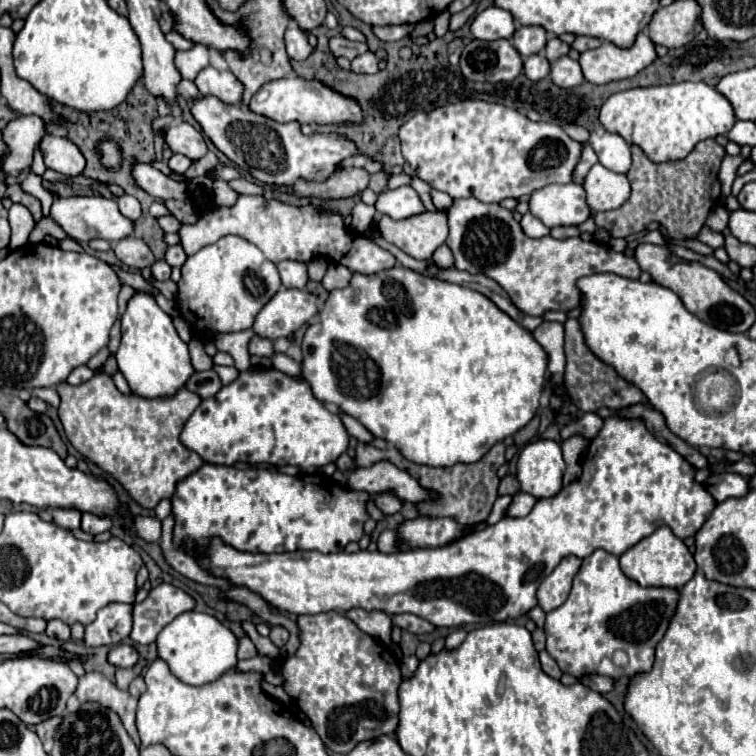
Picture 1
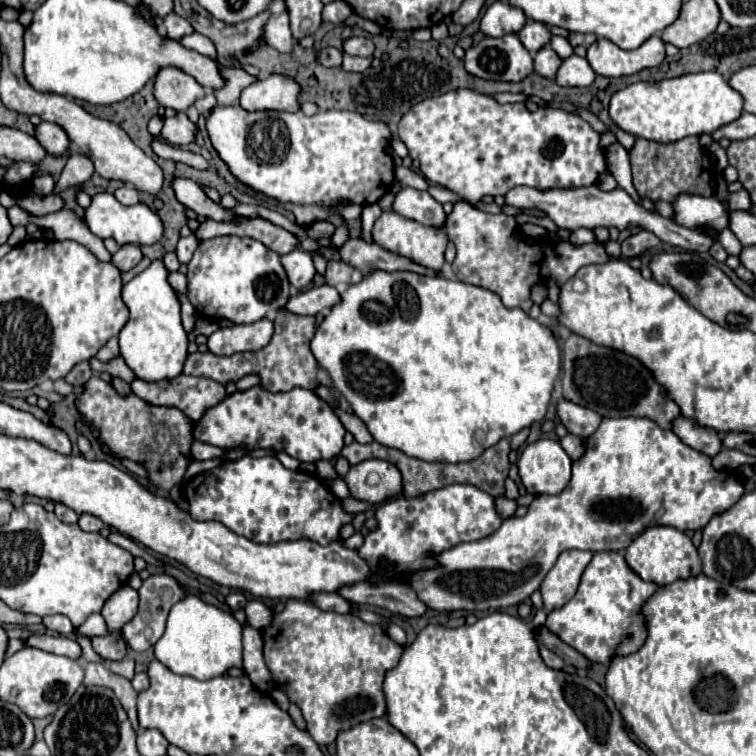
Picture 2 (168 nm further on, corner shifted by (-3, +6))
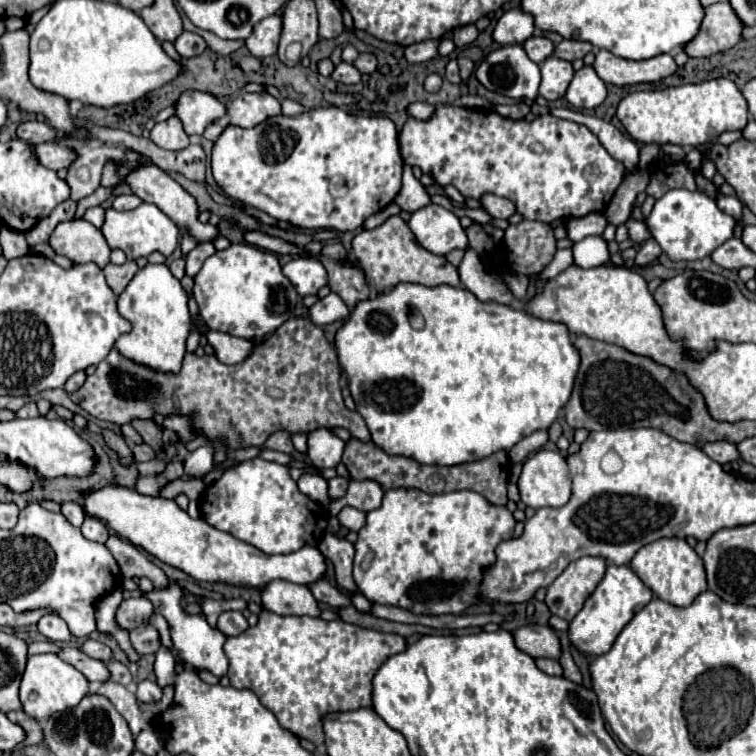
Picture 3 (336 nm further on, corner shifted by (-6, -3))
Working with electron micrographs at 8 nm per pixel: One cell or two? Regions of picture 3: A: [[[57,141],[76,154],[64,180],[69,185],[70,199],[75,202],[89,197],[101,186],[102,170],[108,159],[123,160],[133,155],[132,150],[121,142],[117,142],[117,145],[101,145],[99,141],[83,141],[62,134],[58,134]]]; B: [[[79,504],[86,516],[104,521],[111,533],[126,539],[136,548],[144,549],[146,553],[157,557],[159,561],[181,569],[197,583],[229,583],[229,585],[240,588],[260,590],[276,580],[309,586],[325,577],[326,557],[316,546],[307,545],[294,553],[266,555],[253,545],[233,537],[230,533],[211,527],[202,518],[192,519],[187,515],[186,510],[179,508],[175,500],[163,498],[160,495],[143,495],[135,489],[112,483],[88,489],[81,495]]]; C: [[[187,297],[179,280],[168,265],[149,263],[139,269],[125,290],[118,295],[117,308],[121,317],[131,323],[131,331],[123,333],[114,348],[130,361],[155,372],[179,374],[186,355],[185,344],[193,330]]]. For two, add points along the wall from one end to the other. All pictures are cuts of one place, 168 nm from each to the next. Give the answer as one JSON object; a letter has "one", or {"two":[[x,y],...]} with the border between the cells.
{"A":"one","B":"one","C":"one"}

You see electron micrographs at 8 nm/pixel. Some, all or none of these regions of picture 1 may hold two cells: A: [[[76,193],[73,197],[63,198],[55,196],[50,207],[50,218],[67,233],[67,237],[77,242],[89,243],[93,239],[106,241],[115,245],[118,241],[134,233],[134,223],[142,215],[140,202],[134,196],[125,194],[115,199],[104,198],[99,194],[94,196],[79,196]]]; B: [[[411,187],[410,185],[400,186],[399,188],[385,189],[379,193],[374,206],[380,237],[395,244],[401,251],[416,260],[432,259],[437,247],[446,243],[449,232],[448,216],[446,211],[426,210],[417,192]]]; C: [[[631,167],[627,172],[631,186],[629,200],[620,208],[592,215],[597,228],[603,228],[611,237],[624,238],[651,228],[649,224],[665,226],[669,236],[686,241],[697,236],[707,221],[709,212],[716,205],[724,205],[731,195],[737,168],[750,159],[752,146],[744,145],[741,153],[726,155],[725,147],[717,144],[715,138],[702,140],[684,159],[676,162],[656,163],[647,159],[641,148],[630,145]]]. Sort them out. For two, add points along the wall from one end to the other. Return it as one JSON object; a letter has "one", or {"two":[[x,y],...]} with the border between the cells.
{"A":{"two":[[116,200],[118,209],[133,223]]},"B":{"two":[[425,210],[401,219],[395,219],[385,214],[377,216]]},"C":{"two":[[725,154],[718,172],[721,186],[719,203]]}}

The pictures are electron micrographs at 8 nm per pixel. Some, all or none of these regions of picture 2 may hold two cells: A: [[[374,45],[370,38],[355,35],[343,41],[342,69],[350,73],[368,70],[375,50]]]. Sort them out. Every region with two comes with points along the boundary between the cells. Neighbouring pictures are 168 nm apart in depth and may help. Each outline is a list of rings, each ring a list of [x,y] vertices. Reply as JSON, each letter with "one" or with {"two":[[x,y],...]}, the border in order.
{"A":{"two":[[343,53],[368,57],[370,59]]}}

